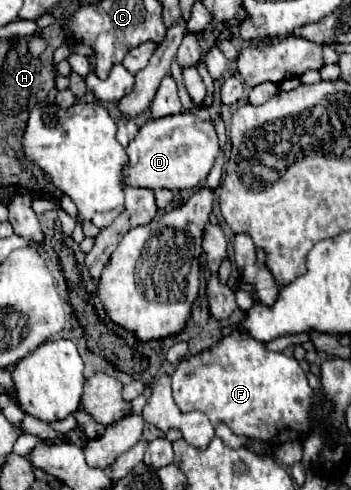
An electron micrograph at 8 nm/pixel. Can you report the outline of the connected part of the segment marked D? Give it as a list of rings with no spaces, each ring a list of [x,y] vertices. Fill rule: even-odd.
[[[180,112],[148,120],[140,128],[138,136],[126,146],[128,164],[124,166],[124,186],[150,188],[150,190],[196,188],[204,184],[218,152],[220,152],[218,136],[212,122],[202,122],[192,112]]]

